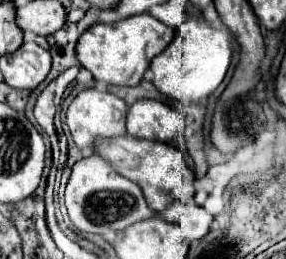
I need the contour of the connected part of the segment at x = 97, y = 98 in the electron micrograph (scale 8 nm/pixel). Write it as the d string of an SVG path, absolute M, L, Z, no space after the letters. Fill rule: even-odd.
M89 87L77 93L77 97L71 101L67 109L67 125L73 135L73 141L77 143L79 149L93 147L95 137L115 137L125 133L125 115L127 115L127 105L121 97L113 95L111 91L103 87Z

